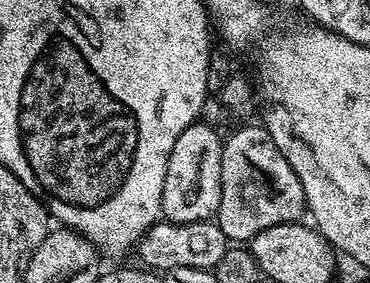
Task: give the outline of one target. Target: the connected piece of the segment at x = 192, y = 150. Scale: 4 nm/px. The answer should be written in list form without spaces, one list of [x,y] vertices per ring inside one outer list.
[[[198,119],[192,125],[187,127],[187,131],[183,131],[183,135],[179,135],[179,139],[175,139],[175,147],[171,147],[171,159],[167,163],[167,179],[163,179],[163,199],[161,200],[161,217],[166,221],[174,221],[179,223],[199,223],[216,218],[217,208],[221,202],[221,164],[223,163],[223,144],[222,134],[217,134],[218,131],[212,124],[206,124],[205,121]]]

